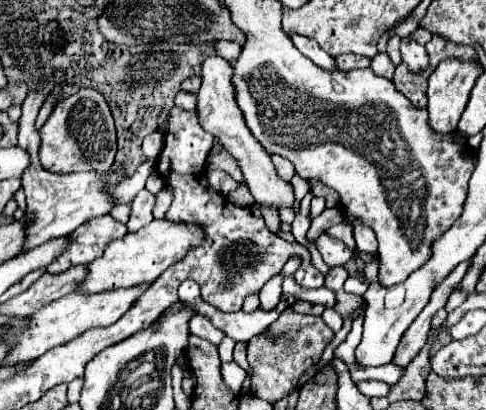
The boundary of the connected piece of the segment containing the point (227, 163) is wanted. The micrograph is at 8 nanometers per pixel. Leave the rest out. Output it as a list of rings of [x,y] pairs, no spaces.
[[[219,152],[219,154],[211,154],[207,158],[207,164],[211,164],[211,168],[219,168],[223,172],[227,172],[235,182],[243,182],[241,170],[237,168],[237,164],[233,164],[233,158],[229,156],[229,152]]]

